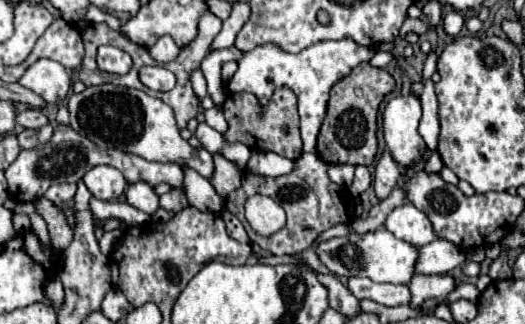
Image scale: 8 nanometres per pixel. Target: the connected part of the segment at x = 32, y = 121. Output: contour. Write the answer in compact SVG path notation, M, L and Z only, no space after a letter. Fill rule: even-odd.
M24 109L18 113L18 127L40 129L44 125L48 125L48 117L40 109Z

